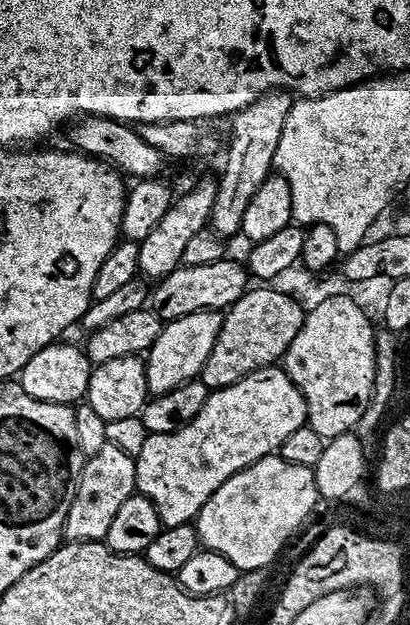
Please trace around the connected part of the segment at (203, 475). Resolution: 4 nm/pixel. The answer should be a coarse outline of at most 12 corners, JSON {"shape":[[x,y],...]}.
{"shape":[[281,381],[215,388],[182,429],[149,433],[136,491],[164,527],[192,523],[234,473],[300,419],[247,403],[301,402]]}

